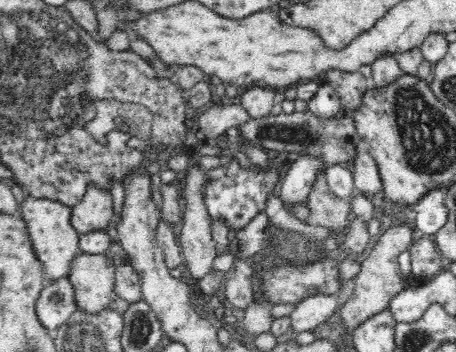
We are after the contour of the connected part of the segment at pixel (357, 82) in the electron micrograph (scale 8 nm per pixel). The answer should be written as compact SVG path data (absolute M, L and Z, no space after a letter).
M328 70L328 84L334 87L338 93L341 106L345 107L348 113L360 108L362 96L371 85L360 71L346 72L342 70Z

